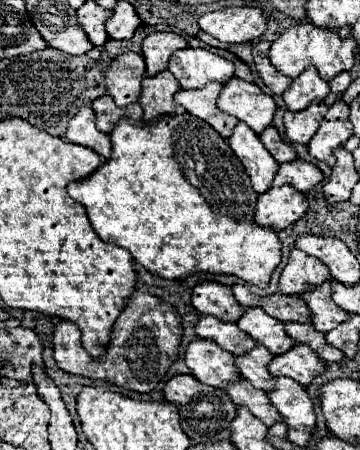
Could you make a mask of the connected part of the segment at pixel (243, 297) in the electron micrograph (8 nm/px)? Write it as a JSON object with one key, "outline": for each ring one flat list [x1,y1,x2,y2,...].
{"outline":[[232,286,232,292,238,300,240,306,244,308,262,308,268,312,272,318,280,322,302,322,308,324,312,322,312,312,308,310,306,302,298,296,284,296,284,294,274,294,274,296,256,296,248,290,248,286]]}

